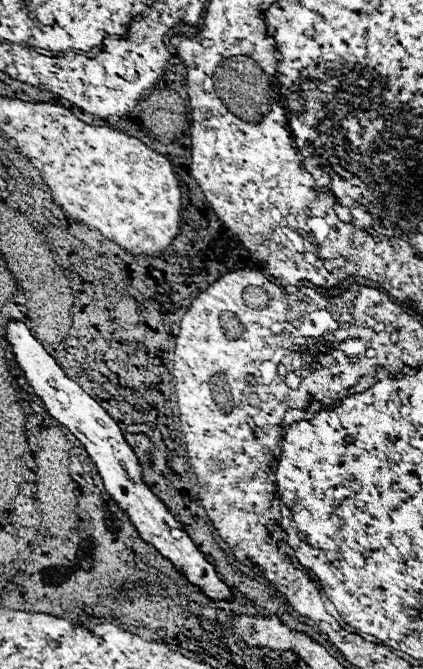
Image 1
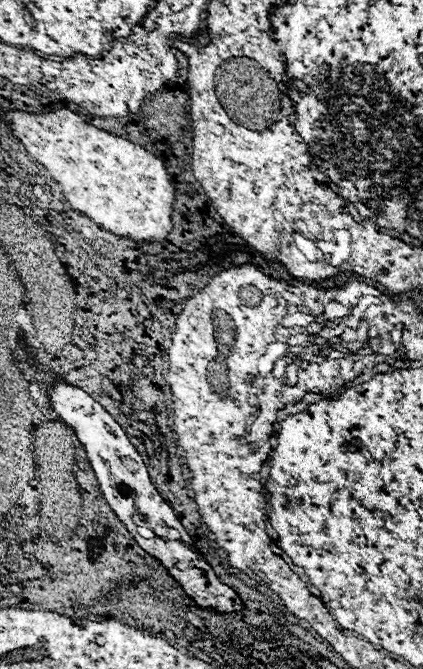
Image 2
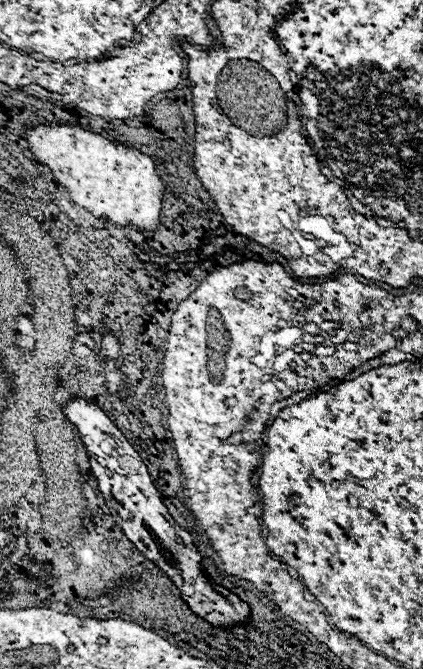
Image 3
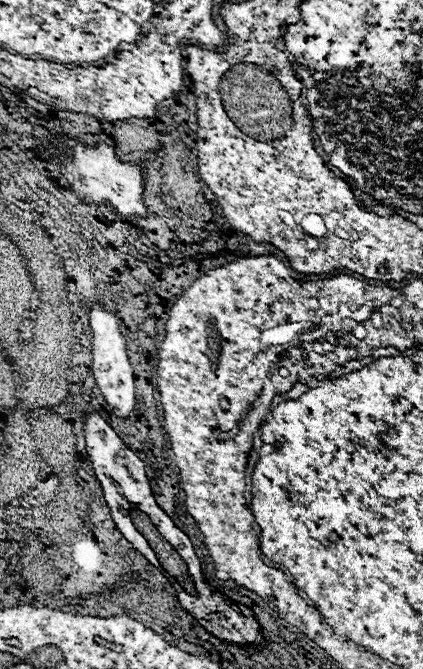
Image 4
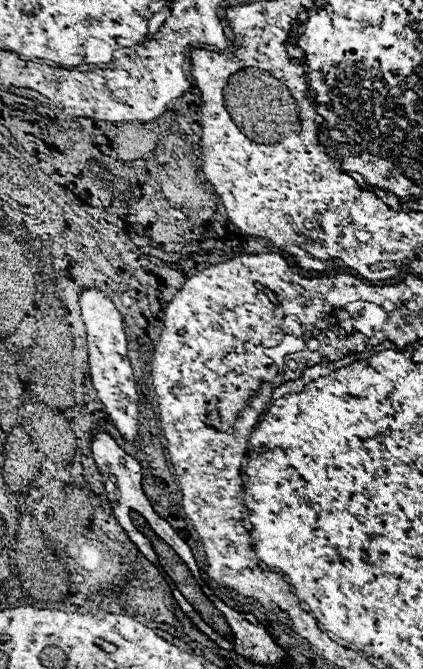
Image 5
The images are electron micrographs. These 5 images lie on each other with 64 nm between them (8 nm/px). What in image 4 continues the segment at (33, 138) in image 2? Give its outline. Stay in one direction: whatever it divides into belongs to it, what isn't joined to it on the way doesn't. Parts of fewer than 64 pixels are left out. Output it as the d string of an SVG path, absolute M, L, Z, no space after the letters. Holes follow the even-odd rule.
M70 142L74 148L74 162L64 166L64 176L68 178L68 182L72 184L72 188L76 190L76 198L84 204L90 202L108 202L116 212L124 214L124 216L132 216L132 214L146 214L144 202L142 202L142 188L144 188L144 180L142 180L142 172L138 164L122 164L118 162L114 148L100 144L98 148L84 148L78 142Z

